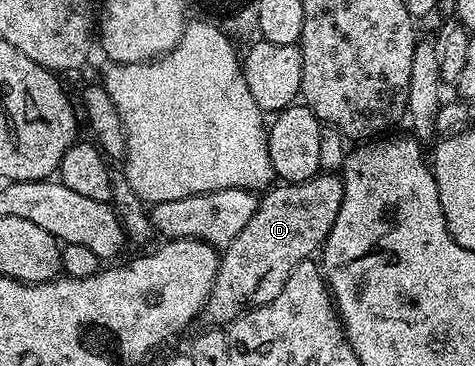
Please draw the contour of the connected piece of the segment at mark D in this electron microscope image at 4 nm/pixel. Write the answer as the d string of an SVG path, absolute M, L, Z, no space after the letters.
M321 173L301 183L281 182L273 186L257 202L254 217L250 217L248 224L242 228L242 233L238 233L238 237L234 237L234 241L230 241L230 245L223 248L220 268L203 309L203 314L208 315L207 322L212 325L228 325L233 319L240 318L243 312L274 301L274 297L282 293L282 285L290 281L290 273L294 273L298 264L311 260L315 256L312 254L315 251L317 254L323 248L324 241L342 209L343 200L344 181L336 173Z

